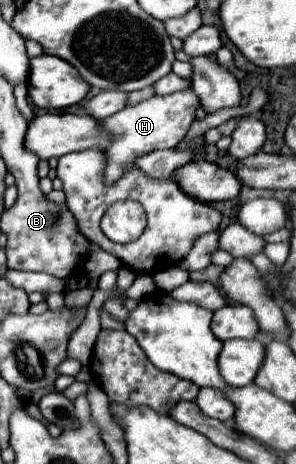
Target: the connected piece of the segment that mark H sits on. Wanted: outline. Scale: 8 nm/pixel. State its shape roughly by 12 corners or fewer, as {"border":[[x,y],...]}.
{"border":[[192,89],[154,95],[100,121],[112,135],[104,183],[136,157],[172,149],[198,107]]}

